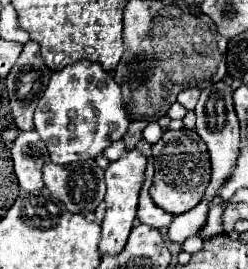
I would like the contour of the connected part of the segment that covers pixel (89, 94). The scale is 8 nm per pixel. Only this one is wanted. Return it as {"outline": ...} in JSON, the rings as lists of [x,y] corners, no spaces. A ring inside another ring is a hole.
{"outline":[[[79,60],[53,72],[49,86],[35,110],[35,130],[55,164],[69,164],[81,158],[99,156],[111,142],[123,138],[129,118],[121,102],[121,88],[99,64]]]}

